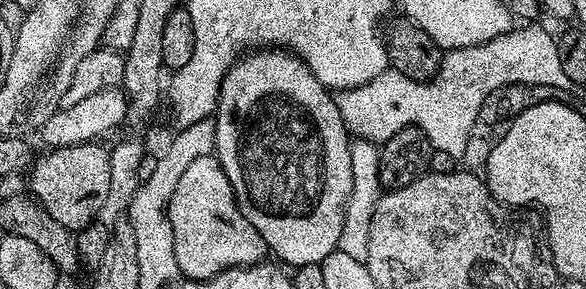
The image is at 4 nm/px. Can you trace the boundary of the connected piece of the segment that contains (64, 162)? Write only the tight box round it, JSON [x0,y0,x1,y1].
[29,142,112,230]

